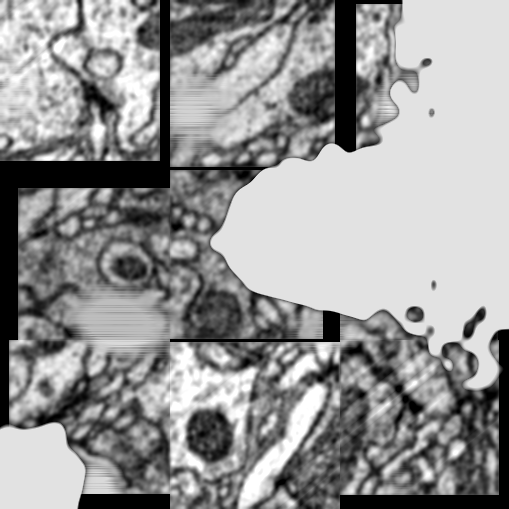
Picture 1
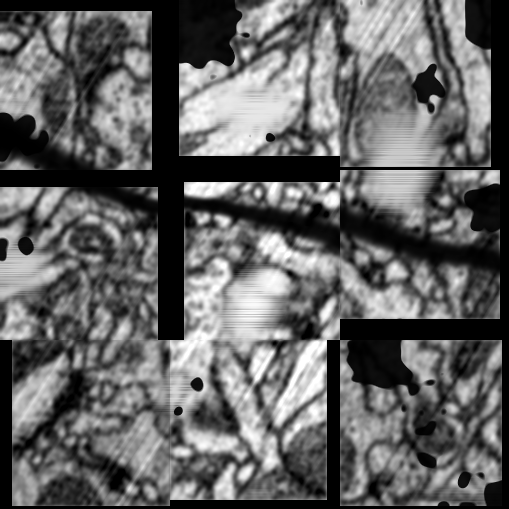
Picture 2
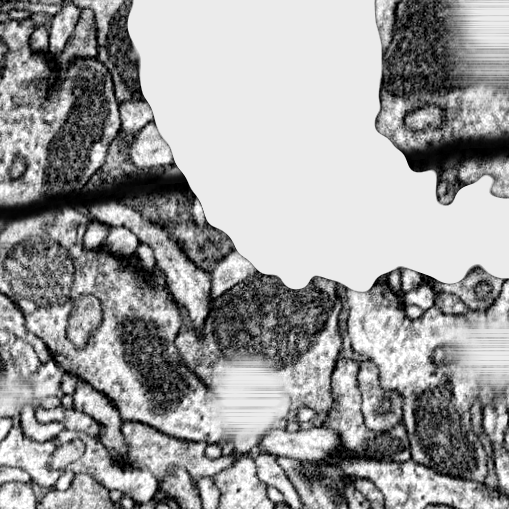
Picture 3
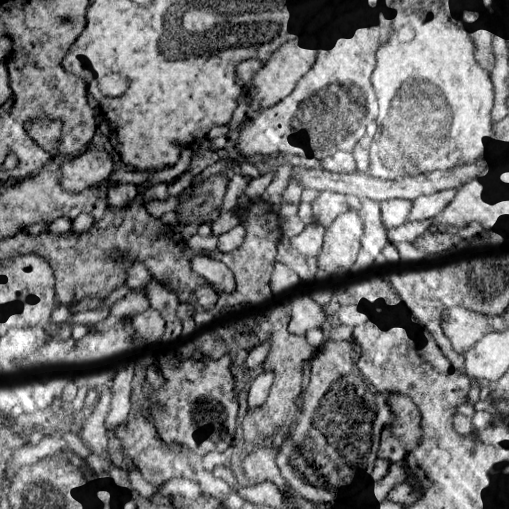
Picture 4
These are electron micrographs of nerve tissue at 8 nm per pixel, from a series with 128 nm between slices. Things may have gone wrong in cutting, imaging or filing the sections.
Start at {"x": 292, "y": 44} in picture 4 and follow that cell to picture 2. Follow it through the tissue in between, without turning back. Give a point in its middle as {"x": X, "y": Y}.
{"x": 210, "y": 109}

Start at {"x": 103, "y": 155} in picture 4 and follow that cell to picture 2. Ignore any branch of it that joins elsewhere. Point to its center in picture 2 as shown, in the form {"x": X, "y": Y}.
{"x": 18, "y": 195}

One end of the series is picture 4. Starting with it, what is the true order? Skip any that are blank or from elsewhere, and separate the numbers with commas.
4, 1, 2, 3

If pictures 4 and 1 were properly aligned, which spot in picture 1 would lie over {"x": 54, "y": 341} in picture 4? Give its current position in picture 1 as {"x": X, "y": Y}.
{"x": 65, "y": 331}

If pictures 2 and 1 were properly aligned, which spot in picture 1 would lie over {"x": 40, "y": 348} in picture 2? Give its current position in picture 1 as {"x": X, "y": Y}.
{"x": 33, "y": 348}

